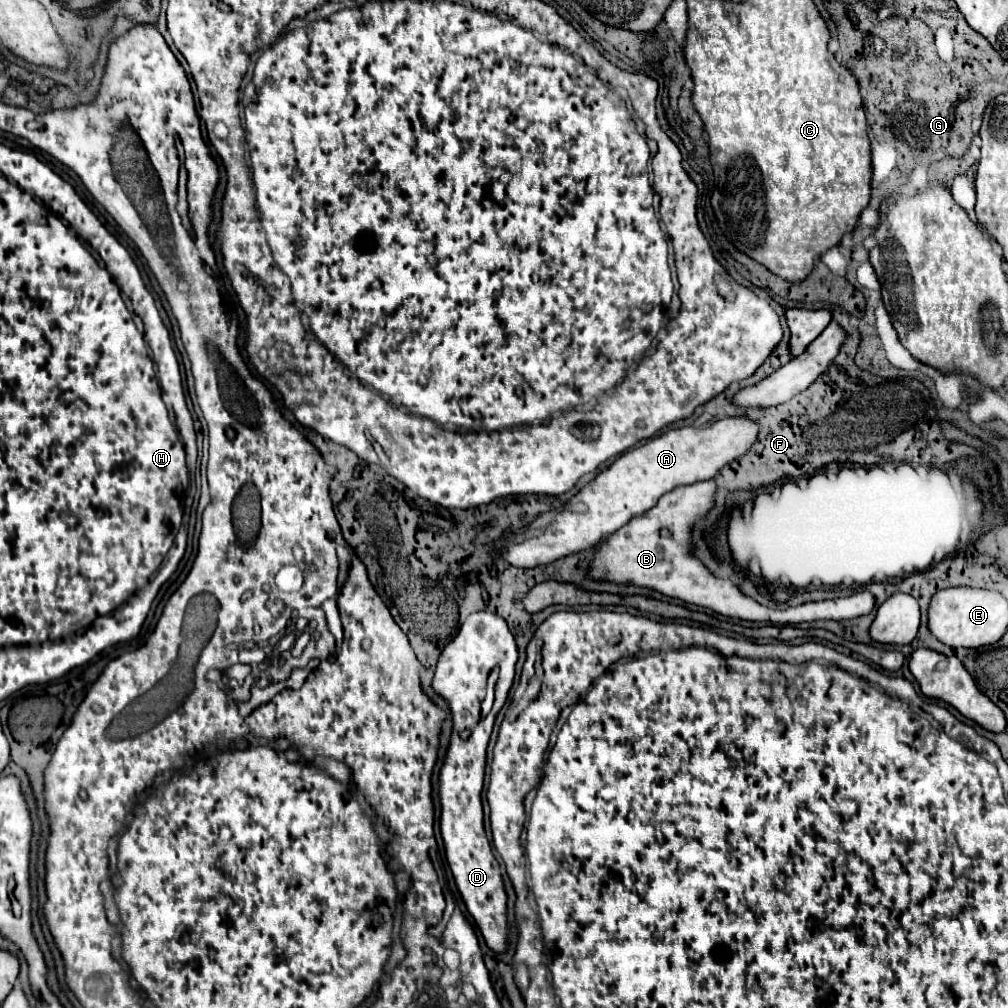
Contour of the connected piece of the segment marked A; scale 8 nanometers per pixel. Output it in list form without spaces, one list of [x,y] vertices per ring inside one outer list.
[[[721,417],[703,429],[669,429],[641,447],[625,451],[609,469],[601,471],[585,489],[571,497],[563,513],[559,509],[543,513],[531,527],[525,527],[519,535],[511,535],[503,555],[515,567],[535,567],[593,547],[603,537],[627,525],[635,515],[643,515],[655,507],[667,491],[713,479],[721,467],[733,459],[741,459],[751,449],[751,443],[757,441],[757,435],[759,425],[749,417]]]

